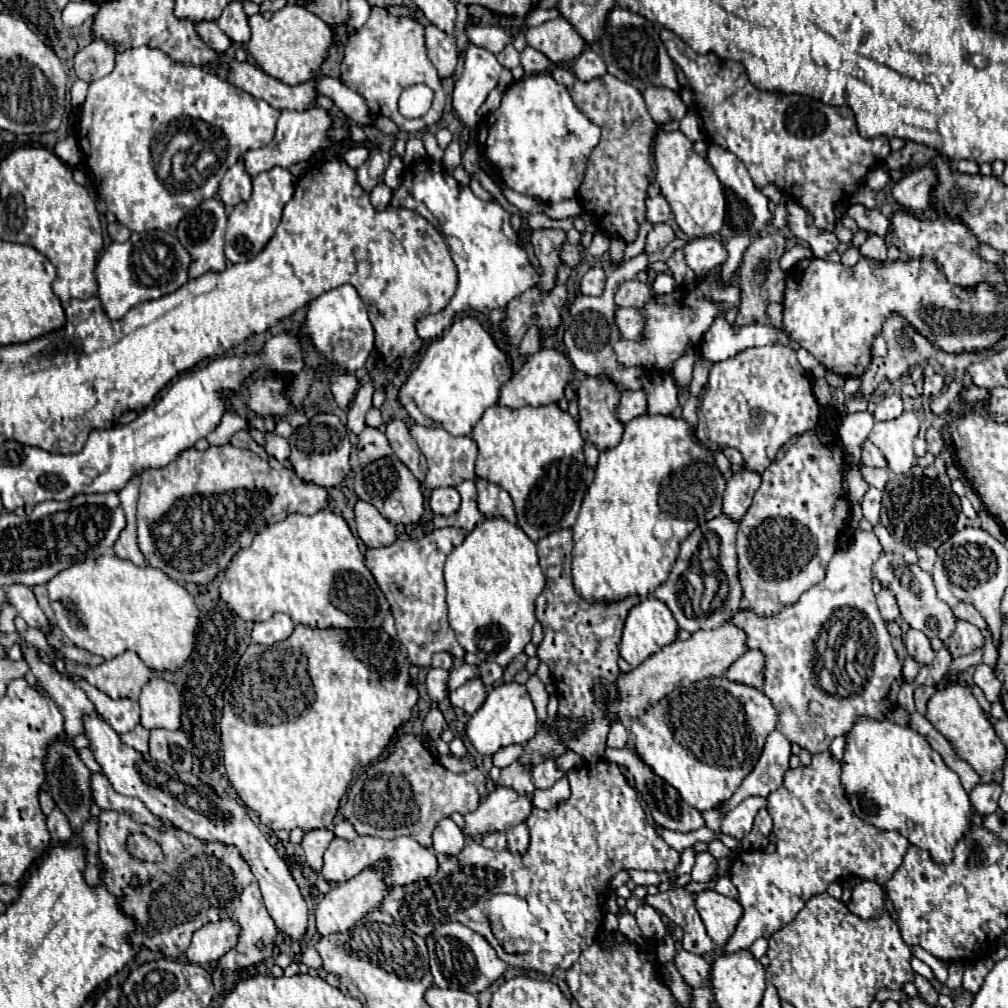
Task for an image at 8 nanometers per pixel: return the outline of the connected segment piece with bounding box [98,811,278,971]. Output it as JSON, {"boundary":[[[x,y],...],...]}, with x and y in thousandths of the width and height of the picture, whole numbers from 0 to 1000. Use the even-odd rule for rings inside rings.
{"boundary":[[[99,805],[97,809],[97,834],[99,834],[99,860],[105,882],[117,892],[121,906],[137,918],[127,928],[127,934],[137,939],[143,938],[149,943],[159,943],[165,949],[179,951],[188,938],[188,930],[200,918],[214,914],[216,910],[230,910],[238,916],[238,934],[216,955],[218,961],[242,961],[256,957],[270,947],[272,939],[256,941],[254,936],[272,936],[276,924],[268,924],[268,910],[260,896],[256,874],[248,860],[238,850],[234,840],[220,836],[202,836],[196,830],[181,824],[157,824],[149,818],[131,814],[125,807]],[[139,824],[161,838],[161,856],[143,856],[133,852],[125,844],[125,832],[129,826]],[[131,870],[137,870],[139,880],[131,880]],[[143,876],[143,878],[141,878]]]}

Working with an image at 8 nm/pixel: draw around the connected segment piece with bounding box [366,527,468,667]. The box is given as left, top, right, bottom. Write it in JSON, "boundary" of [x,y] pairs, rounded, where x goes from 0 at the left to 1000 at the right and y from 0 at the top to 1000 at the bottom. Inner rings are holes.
{"boundary":[[[440,523],[425,529],[417,537],[393,535],[389,541],[363,547],[363,563],[389,600],[395,634],[403,642],[405,654],[415,662],[427,662],[427,654],[433,646],[442,646],[448,652],[460,652],[460,644],[456,642],[450,626],[444,620],[438,563],[446,547],[456,541],[462,531],[464,527],[456,523]]]}

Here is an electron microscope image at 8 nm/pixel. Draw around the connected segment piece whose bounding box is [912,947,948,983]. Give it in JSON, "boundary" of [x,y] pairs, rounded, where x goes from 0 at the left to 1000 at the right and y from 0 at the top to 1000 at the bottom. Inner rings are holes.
{"boundary":[[[905,939],[905,947],[911,949],[911,951],[915,951],[919,957],[923,957],[925,963],[927,963],[927,969],[929,969],[931,973],[938,975],[938,971],[940,971],[940,961],[938,961],[938,957],[937,957],[933,951],[929,951],[927,947],[923,947],[923,945],[917,943],[915,939]]]}

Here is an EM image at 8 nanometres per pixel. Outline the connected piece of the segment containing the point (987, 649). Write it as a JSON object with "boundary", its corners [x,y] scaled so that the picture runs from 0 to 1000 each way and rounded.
{"boundary":[[[974,624],[974,628],[976,628],[976,632],[978,632],[978,640],[976,640],[976,658],[982,660],[982,662],[986,662],[986,658],[990,656],[990,646],[988,646],[988,642],[986,642],[986,638],[984,638],[982,626],[980,626],[980,624]]]}

